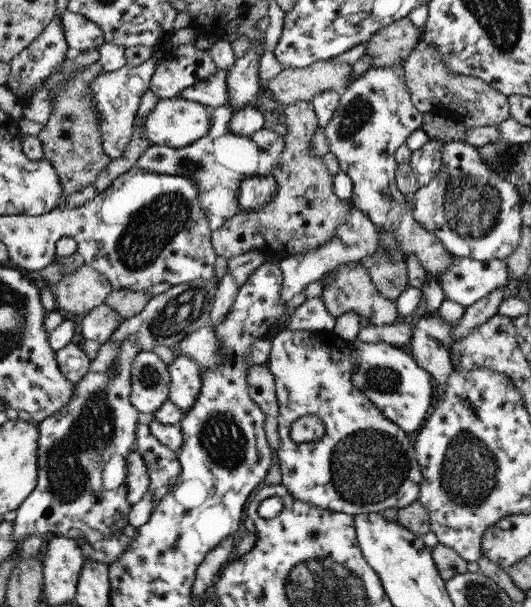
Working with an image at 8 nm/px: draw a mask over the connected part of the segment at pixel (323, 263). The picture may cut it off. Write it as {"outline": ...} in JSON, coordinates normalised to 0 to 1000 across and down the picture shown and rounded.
{"outline":[[[663,339],[659,357],[637,371],[633,387],[625,395],[603,404],[591,414],[565,417],[557,422],[546,422],[529,428],[524,435],[527,445],[533,448],[531,478],[527,483],[527,499],[542,499],[557,484],[573,479],[573,474],[584,465],[606,461],[614,448],[637,442],[640,435],[669,432],[680,428],[687,422],[697,422],[697,417],[712,407],[712,381],[708,371],[693,361],[693,354],[678,344]]]}

